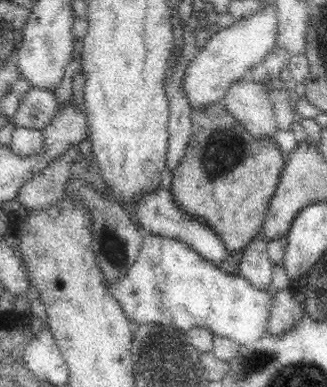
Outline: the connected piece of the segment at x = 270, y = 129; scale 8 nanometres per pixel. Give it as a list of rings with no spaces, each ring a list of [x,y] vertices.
[[[243,77],[229,86],[222,107],[252,137],[275,136],[279,130],[273,111],[274,103],[269,96],[261,82]]]

